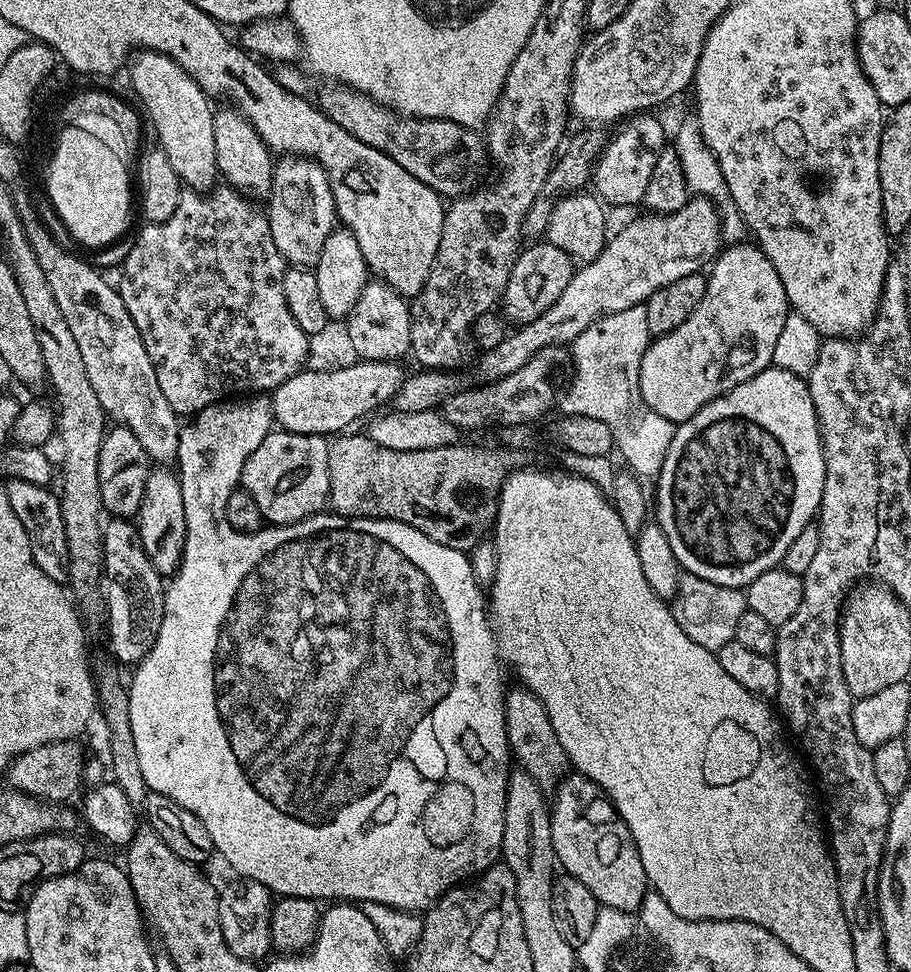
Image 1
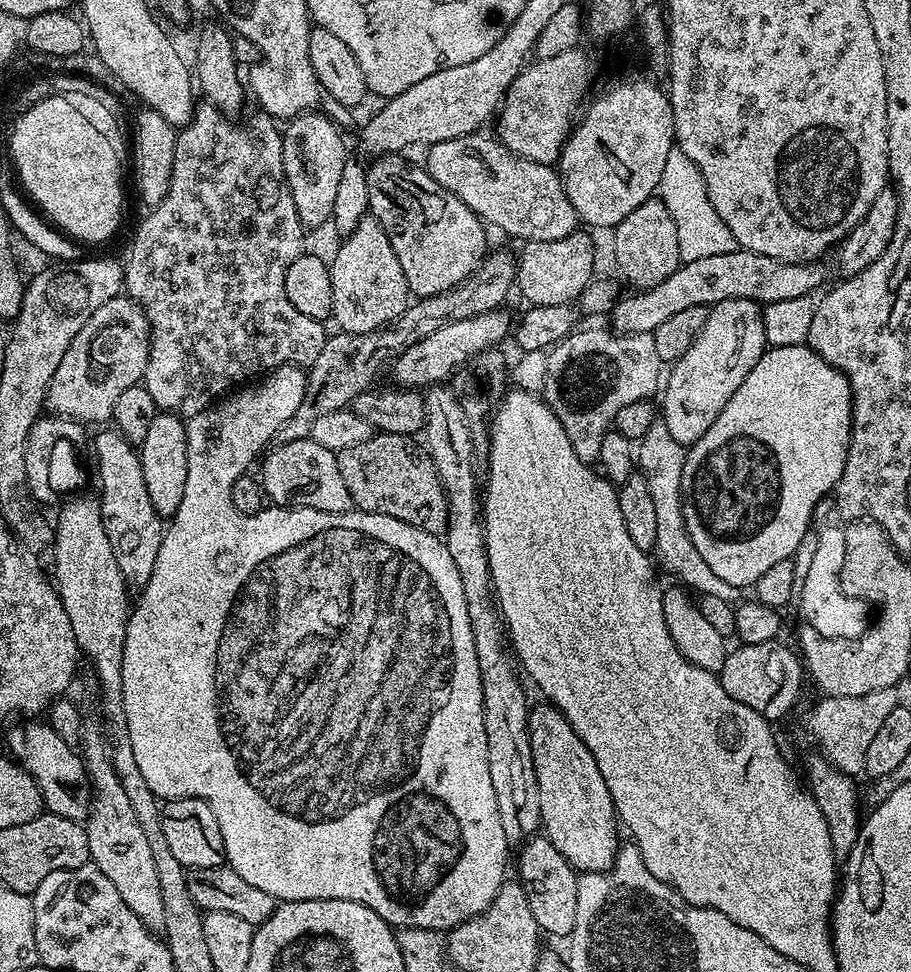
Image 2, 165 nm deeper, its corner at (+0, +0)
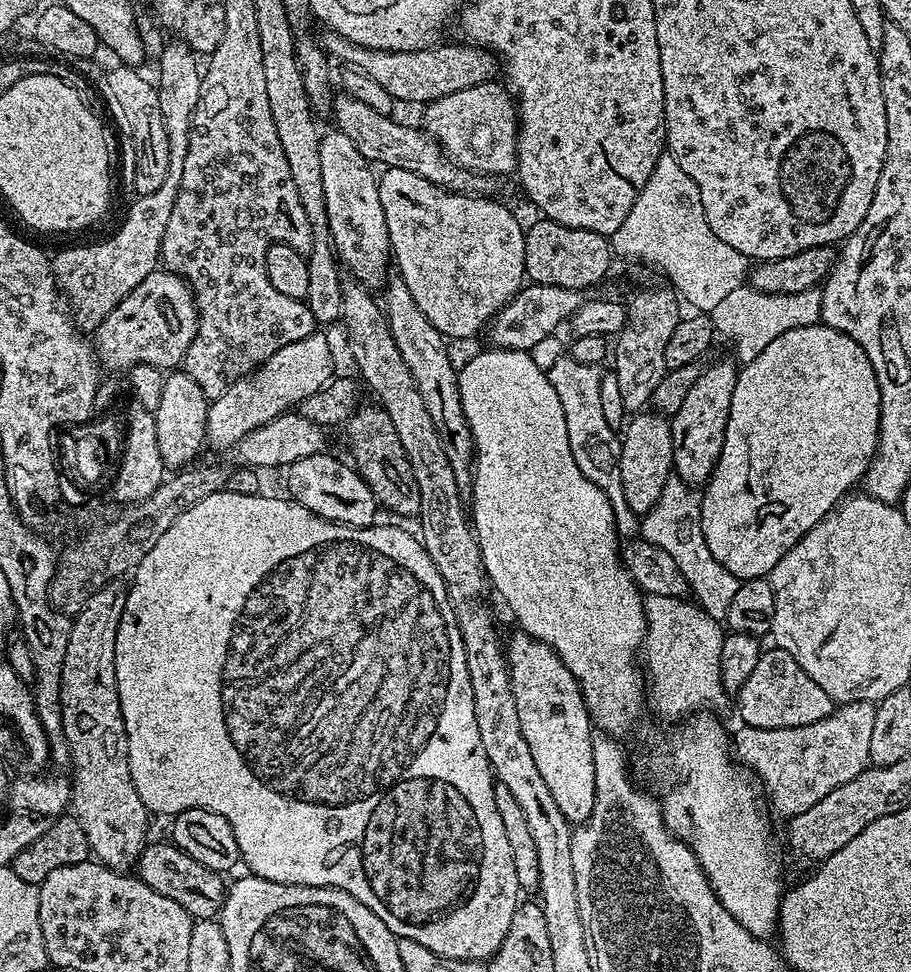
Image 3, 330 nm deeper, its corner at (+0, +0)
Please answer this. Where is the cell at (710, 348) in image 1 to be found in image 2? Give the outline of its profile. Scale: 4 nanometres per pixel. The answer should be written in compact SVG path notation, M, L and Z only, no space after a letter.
M727 300L711 305L708 309L706 326L702 328L702 334L698 334L694 346L690 346L690 350L686 350L686 354L682 354L682 358L678 358L676 363L671 365L669 372L672 373L669 376L667 373L666 383L662 388L662 396L664 392L662 422L666 426L666 430L670 430L670 438L674 438L674 442L685 446L698 442L702 438L702 434L706 434L706 430L710 430L710 426L714 426L714 418L718 418L718 414L722 414L726 402L730 402L730 398L734 398L734 390L738 390L738 386L742 386L742 382L746 382L746 374L750 374L750 370L754 370L758 358L764 356L768 347L764 308L755 300Z

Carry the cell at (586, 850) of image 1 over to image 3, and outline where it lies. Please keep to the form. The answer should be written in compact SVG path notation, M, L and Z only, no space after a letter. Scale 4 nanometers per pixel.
M519 630L513 632L513 636L510 637L509 640L508 638L506 640L506 659L510 669L508 677L512 683L514 702L518 706L518 726L522 726L522 738L526 738L526 746L530 746L530 755L534 758L534 766L538 766L538 770L542 774L542 779L546 782L547 788L550 789L550 795L554 797L554 802L558 805L558 810L562 810L562 814L568 820L569 824L579 826L584 823L586 818L590 818L590 810L594 810L594 754L592 753L594 725L592 718L588 714L588 707L584 701L584 695L578 686L578 682L574 678L574 674L570 674L570 670L566 670L562 658L558 658L556 651L530 634Z

